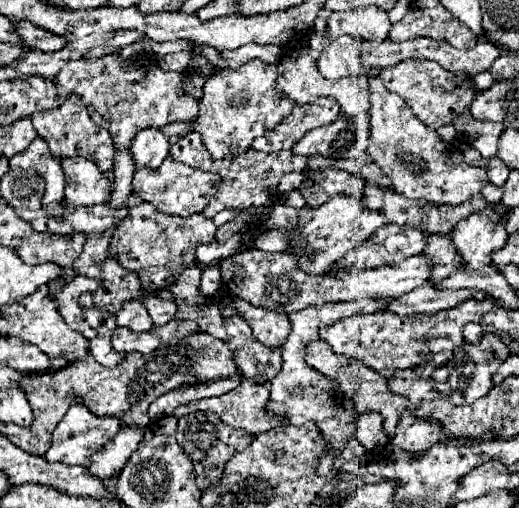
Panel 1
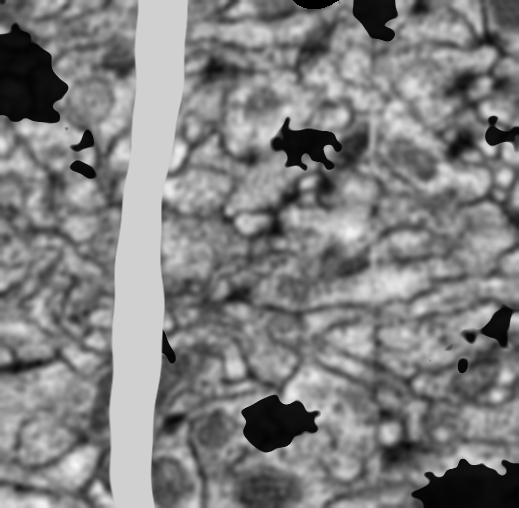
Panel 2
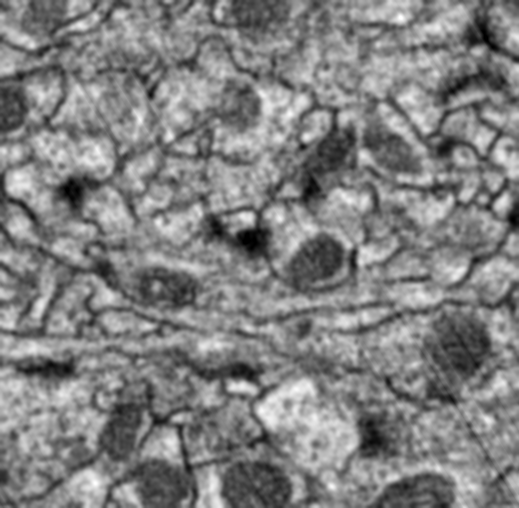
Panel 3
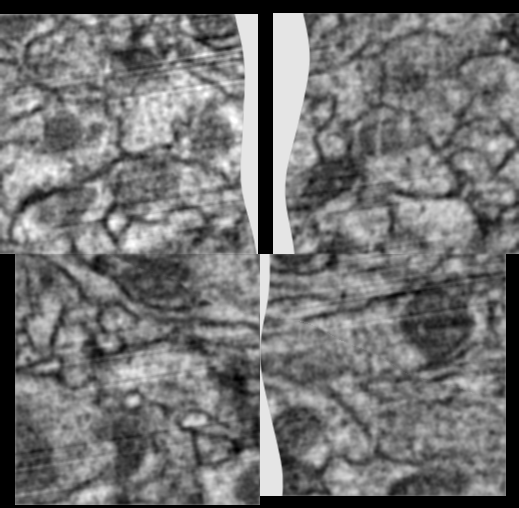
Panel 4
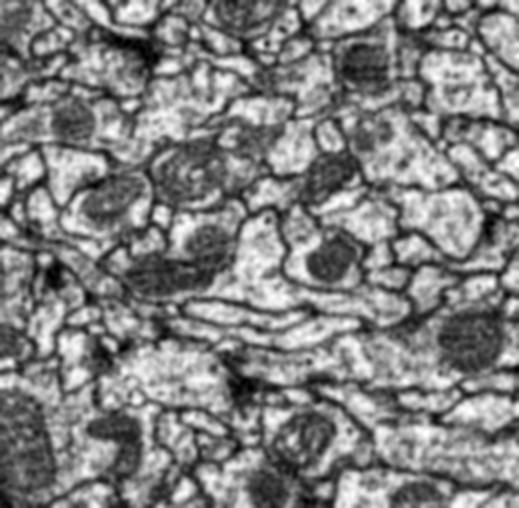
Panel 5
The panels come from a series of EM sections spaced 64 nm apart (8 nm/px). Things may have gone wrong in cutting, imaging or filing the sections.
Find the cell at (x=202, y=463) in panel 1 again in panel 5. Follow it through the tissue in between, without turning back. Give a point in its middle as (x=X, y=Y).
(x=218, y=450)

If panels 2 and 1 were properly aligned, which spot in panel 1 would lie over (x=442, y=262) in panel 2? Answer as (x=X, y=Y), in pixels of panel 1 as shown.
(x=426, y=262)

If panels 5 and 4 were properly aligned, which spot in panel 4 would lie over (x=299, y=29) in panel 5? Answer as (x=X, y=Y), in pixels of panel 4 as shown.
(x=340, y=35)

